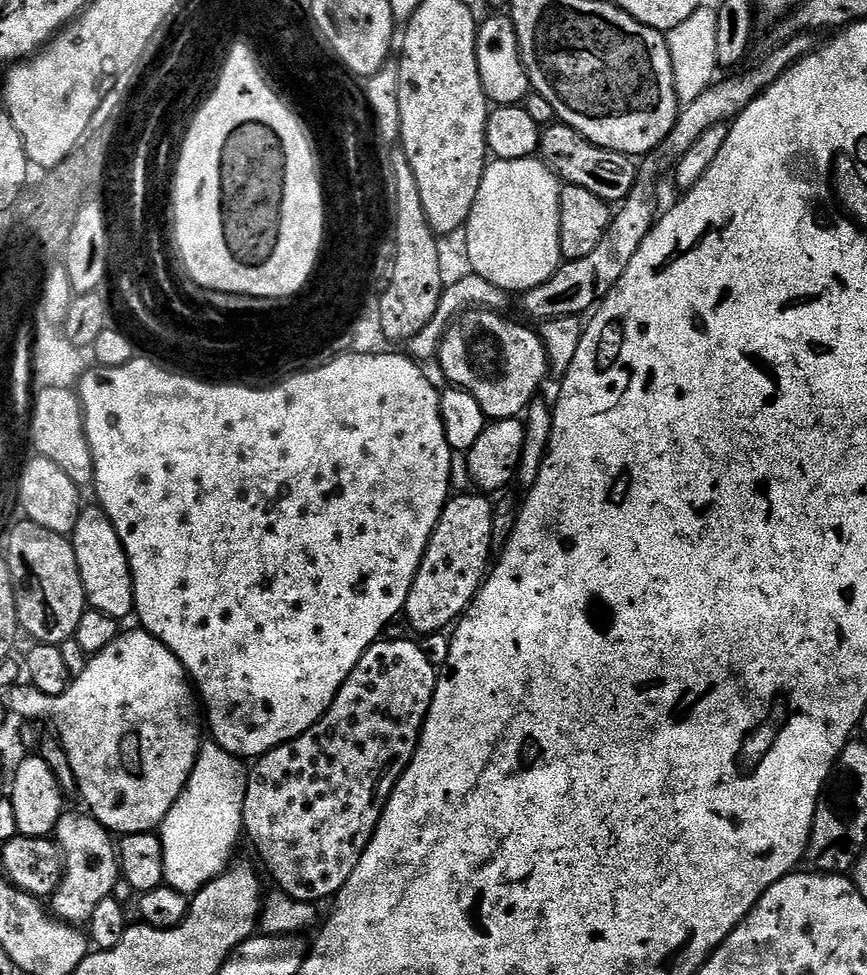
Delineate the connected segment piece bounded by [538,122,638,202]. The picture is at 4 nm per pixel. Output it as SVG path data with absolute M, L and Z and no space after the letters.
M553 122L541 131L538 156L564 184L582 186L582 190L590 190L590 194L598 194L598 198L609 202L623 202L638 175L638 164L633 157L606 150L578 134L578 130L568 124L559 122Z

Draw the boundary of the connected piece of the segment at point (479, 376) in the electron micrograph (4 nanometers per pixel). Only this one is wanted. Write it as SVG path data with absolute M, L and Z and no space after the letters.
M483 307L460 313L445 330L438 353L440 368L448 379L447 383L453 388L469 392L478 402L478 406L482 406L489 421L517 419L528 405L537 399L541 384L549 375L547 351L540 340L539 331L531 332L530 329L505 318L505 315L485 310Z

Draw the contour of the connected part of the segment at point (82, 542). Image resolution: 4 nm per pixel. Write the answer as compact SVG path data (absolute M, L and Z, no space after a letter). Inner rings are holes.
M85 507L70 534L70 539L74 546L74 554L78 558L78 574L82 574L87 607L98 610L102 614L110 614L110 618L115 620L127 621L127 616L131 617L137 607L134 602L132 575L126 550L103 508Z

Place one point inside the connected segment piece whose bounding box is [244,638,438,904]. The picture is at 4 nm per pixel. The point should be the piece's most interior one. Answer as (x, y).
(310, 807)

